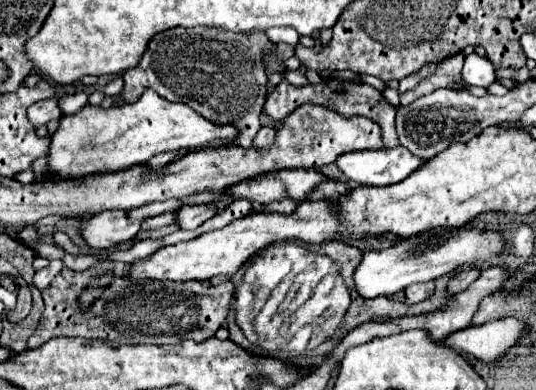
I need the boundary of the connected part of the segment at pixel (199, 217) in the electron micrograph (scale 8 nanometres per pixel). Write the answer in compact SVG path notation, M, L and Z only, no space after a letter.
M201 204L201 206L185 206L177 212L179 216L179 228L183 230L195 230L197 226L201 226L205 220L213 218L217 214L217 206L209 206L209 204Z

